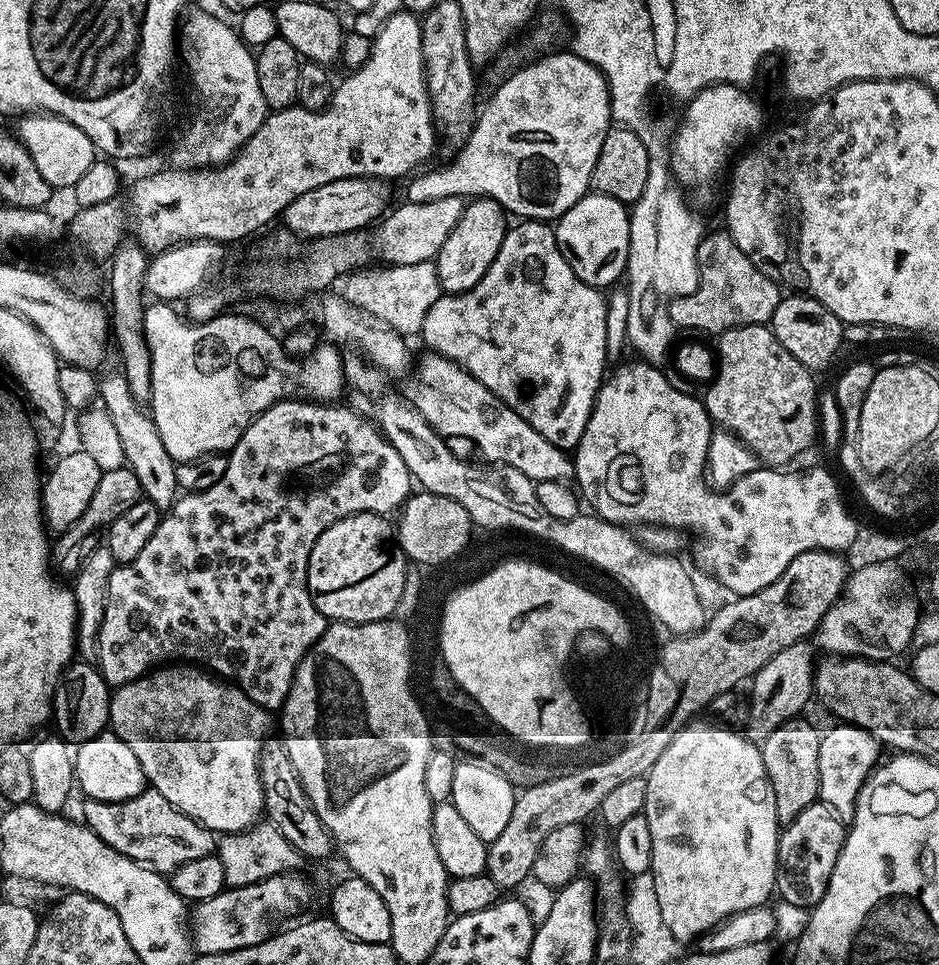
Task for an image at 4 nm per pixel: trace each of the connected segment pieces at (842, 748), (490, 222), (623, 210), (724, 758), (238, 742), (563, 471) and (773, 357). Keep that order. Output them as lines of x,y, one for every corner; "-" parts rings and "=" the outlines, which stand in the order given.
840,722
836,726
821,735
818,746
818,800
827,804
838,819
848,822
856,813
856,799
862,786
868,781
873,768
881,763
882,745
865,729
853,724
=
472,198
465,203
462,218
458,218
446,242
442,242
442,250
438,250
434,261
441,293
465,292
482,282
486,270
490,270
490,262
498,258
498,246
502,246
502,238
508,233
510,224
504,219
506,213
497,200
=
592,192
584,196
566,214
555,221
554,231
556,244
560,247
560,253
564,256
565,262
574,270
574,274
582,282
586,282
591,288
608,290
617,283
616,279
625,275
628,267
628,251
630,250
630,215
629,205
618,202
618,198
603,196
601,192
=
689,722
678,734
674,734
674,742
662,750
658,762
646,777
646,802
642,815
650,822
650,846
652,847
652,874
655,893
658,894
659,909
662,910
663,921
674,938
681,942
699,941
722,923
726,918
738,914
742,910
750,910
759,904
768,904
776,892
776,848
780,845
782,825
776,821
774,810
774,790
768,781
768,775
762,762
760,744
748,739
747,735
731,732
728,728
719,728
716,724
696,724
=
176,662
145,672
129,684
119,685
112,692
108,722
114,735
134,750
134,758
138,758
142,766
145,781
162,794
166,802
206,826
213,834
227,834
244,832
265,815
260,753
269,735
268,716
265,709
258,707
235,684
217,678
203,667
=
431,350
425,353
416,368
416,377
408,384
406,399
439,436
461,436
477,444
486,459
497,460
505,464
505,469
521,472
528,482
568,482
573,479
574,460
565,449
554,446
554,442
546,442
546,438
542,438
528,420
523,420
459,364
437,356
=
751,324
750,326
738,326
731,328
725,332
719,333
720,348
718,344
718,367
716,369
716,378
711,384
707,385
706,394
703,393
704,408
708,411
713,425
719,426
723,431
730,432
737,436
741,442
756,455
757,461
764,466
788,466
795,456
800,456
812,444
812,439
816,436
816,384
812,381
813,373
806,366
802,366
802,362
798,362
798,358
794,358
794,354
790,354
790,350
786,350
786,346
782,346
778,342
778,338
773,334
768,324

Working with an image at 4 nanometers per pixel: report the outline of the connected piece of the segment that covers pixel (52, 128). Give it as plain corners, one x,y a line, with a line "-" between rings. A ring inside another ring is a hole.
24,114
19,117
20,125
14,128
15,135
26,146
30,158
34,158
34,166
38,166
38,174
46,178
46,182
54,190
71,190
90,170
90,166
98,159
96,147
70,122
66,122
60,116
47,114

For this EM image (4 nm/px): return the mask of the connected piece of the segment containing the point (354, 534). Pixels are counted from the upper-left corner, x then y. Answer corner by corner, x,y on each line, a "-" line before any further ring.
359,512
334,522
334,526
330,526
314,542
308,559
308,589
314,606
329,621
365,624
387,620
398,606
410,568
404,552
396,542
393,525
388,525
384,520
387,519
375,512

